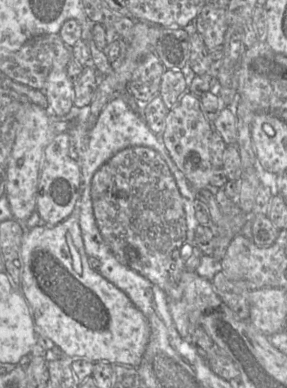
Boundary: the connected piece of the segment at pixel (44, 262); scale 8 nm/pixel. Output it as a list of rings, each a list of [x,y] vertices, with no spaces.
[[[77,201],[71,215],[55,226],[39,224],[22,239],[20,291],[26,299],[39,338],[48,338],[70,359],[137,367],[150,339],[150,326],[130,298],[89,266]]]

